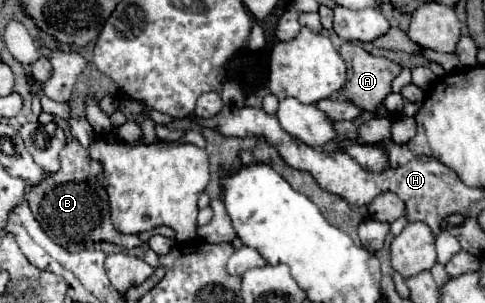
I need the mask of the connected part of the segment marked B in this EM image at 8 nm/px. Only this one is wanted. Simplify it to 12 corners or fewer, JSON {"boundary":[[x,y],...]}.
{"boundary":[[77,139],[29,191],[43,231],[69,251],[139,247],[111,223],[103,169]]}

